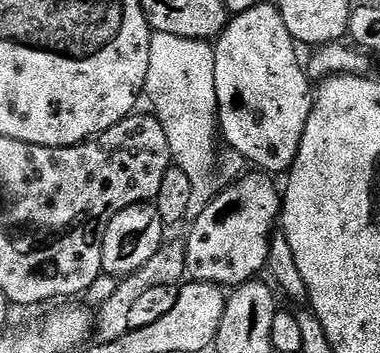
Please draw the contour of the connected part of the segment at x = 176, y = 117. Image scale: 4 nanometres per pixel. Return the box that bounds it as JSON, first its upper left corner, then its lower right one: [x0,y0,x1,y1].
[146,32,245,219]

